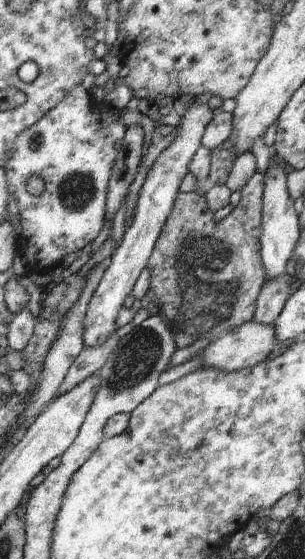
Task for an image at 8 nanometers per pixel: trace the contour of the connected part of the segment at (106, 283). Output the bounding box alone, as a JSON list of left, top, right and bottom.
[84,96,216,347]

